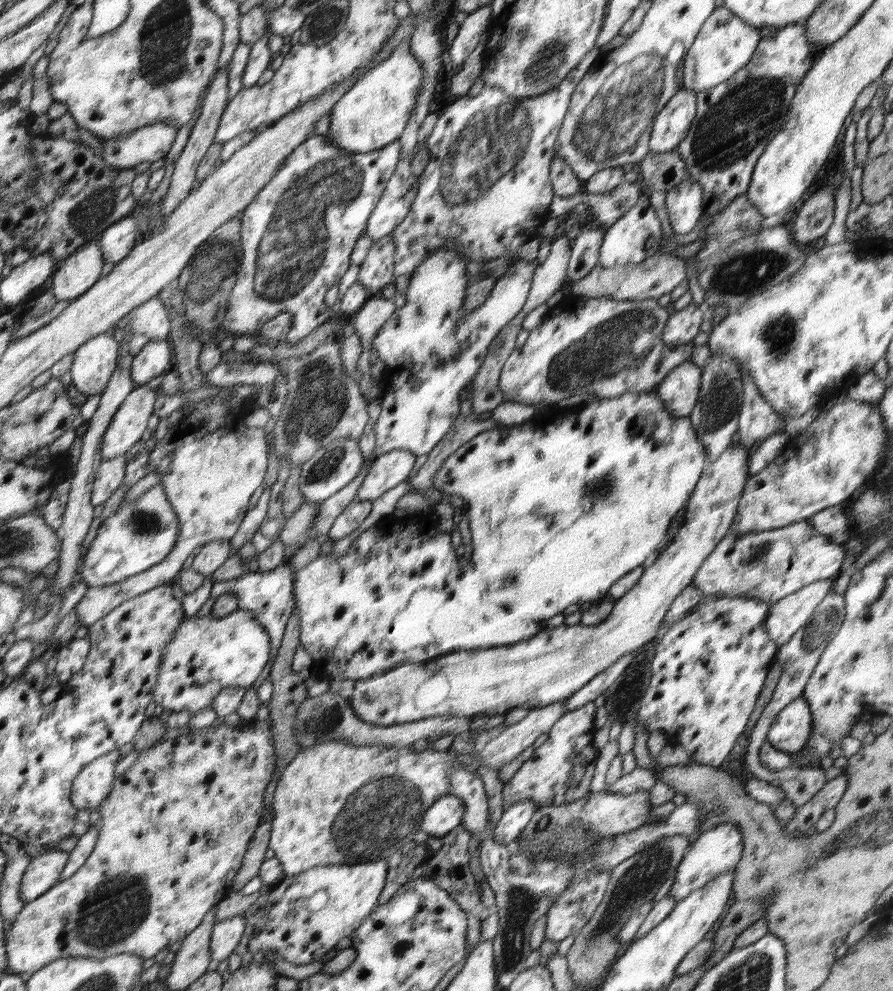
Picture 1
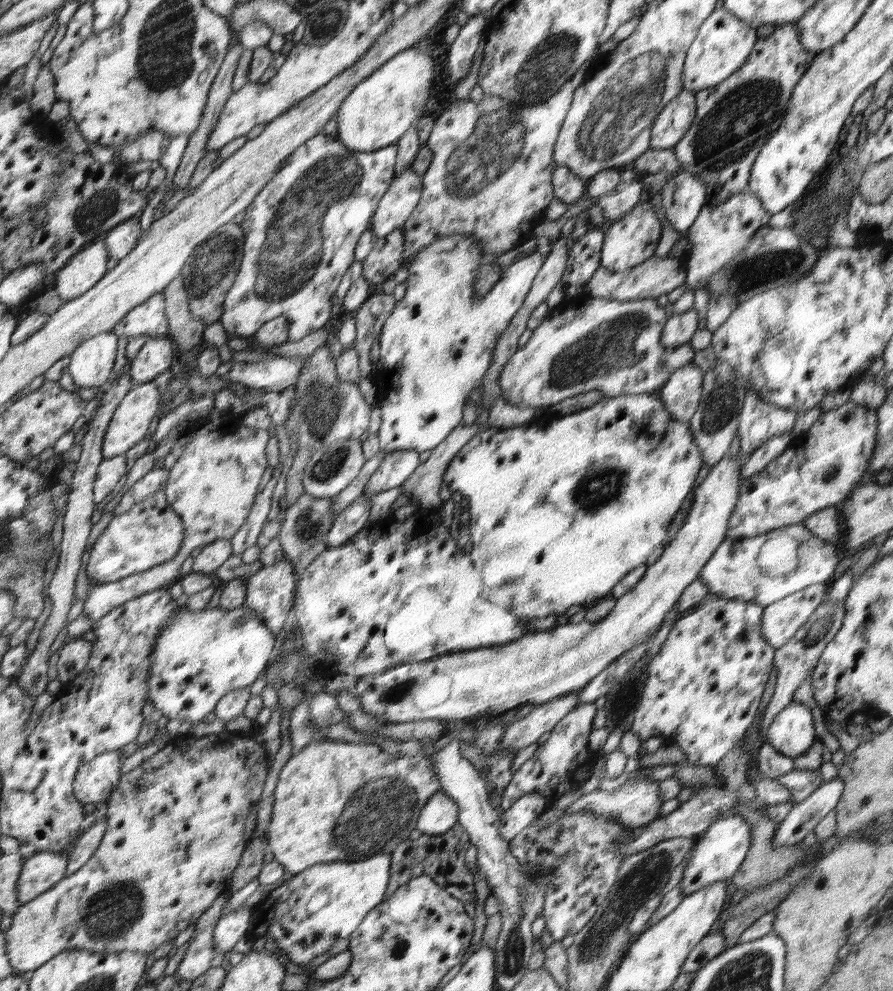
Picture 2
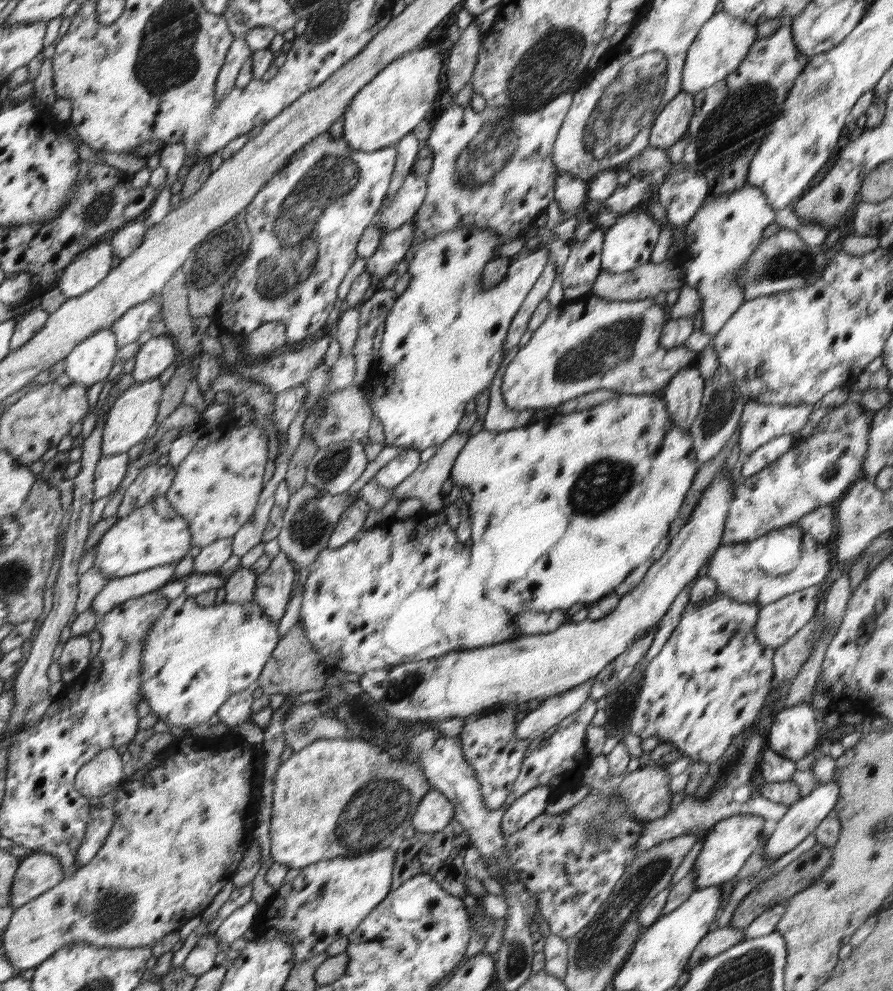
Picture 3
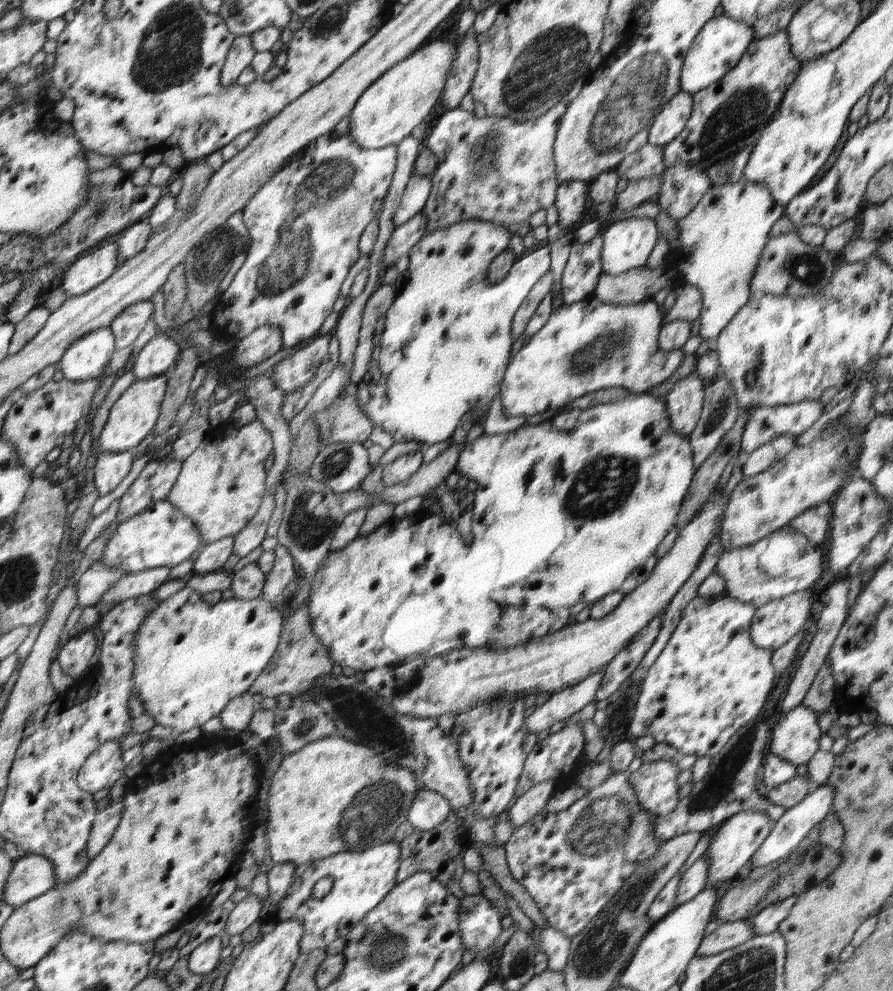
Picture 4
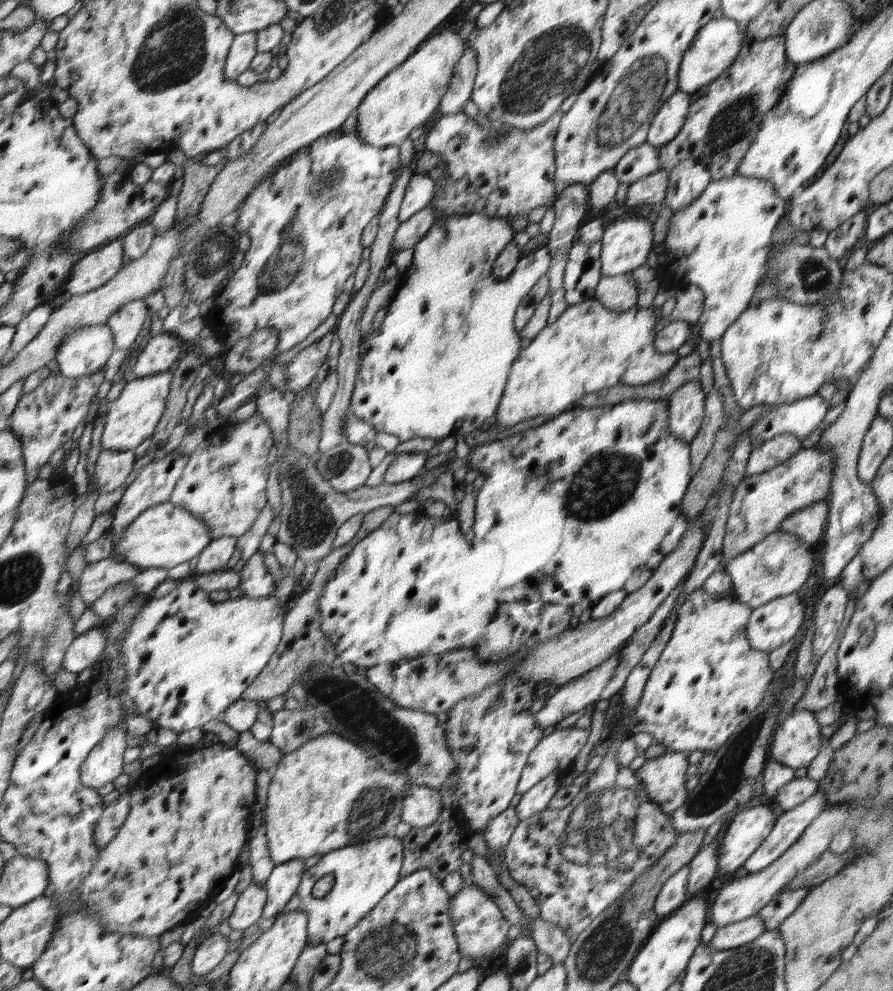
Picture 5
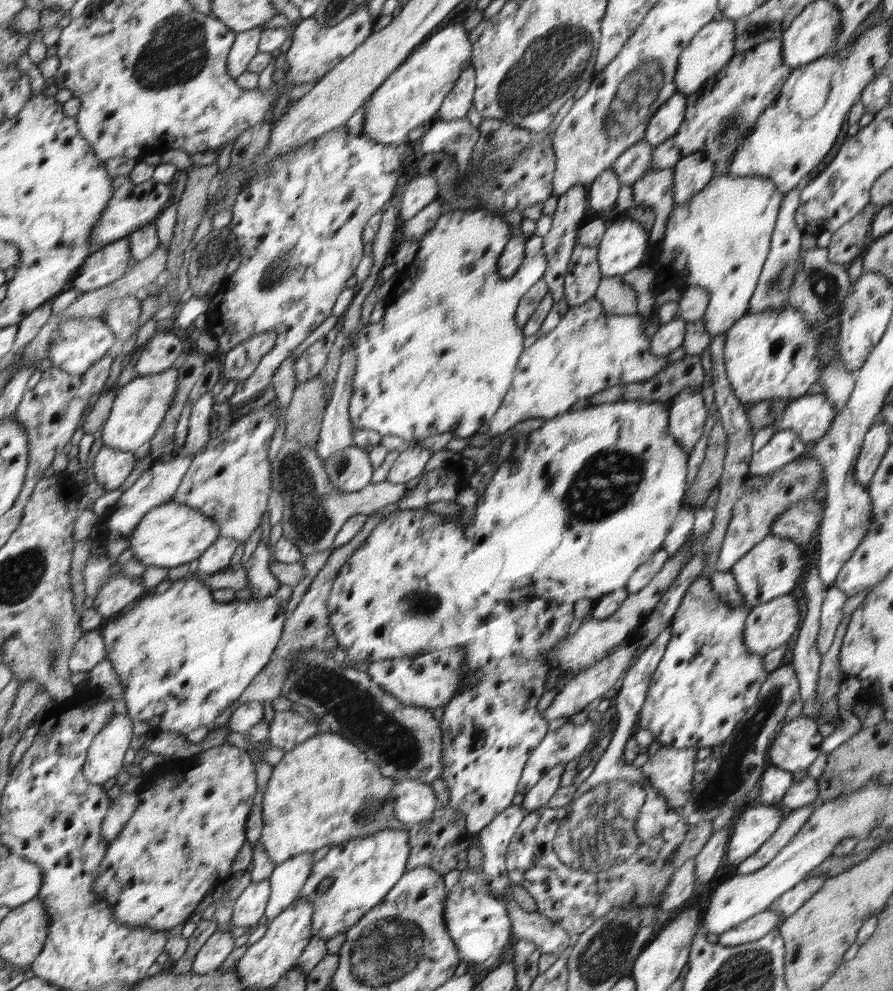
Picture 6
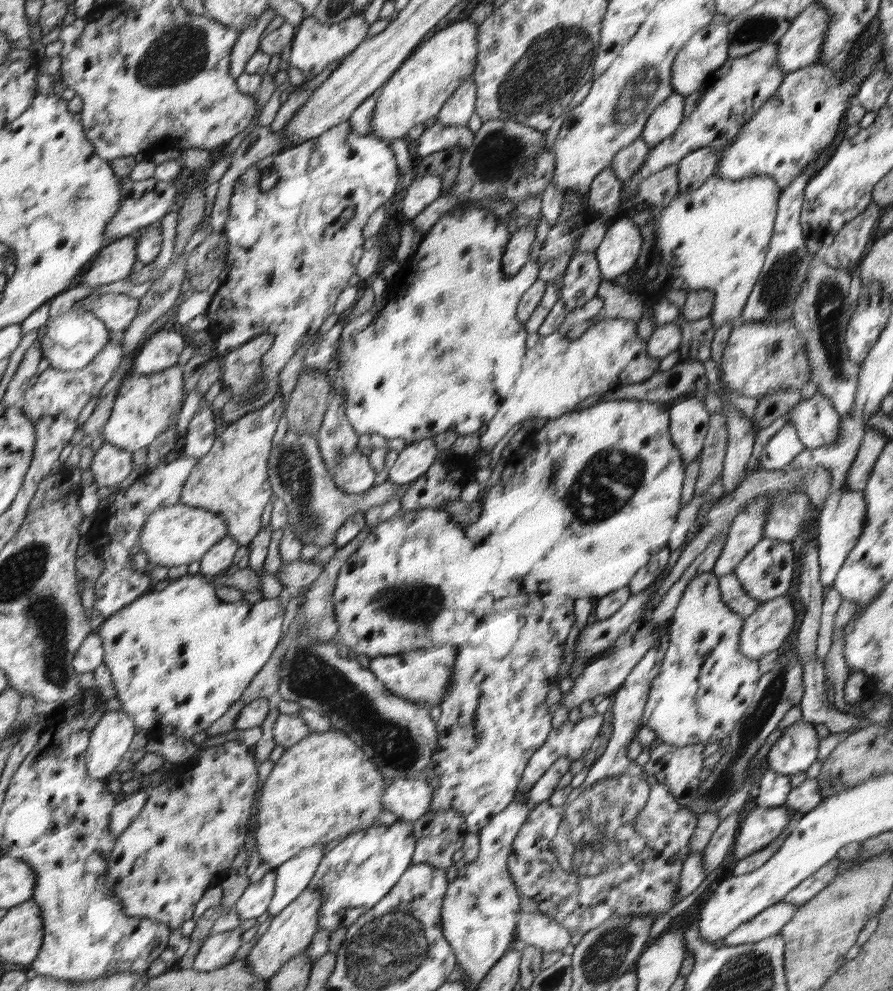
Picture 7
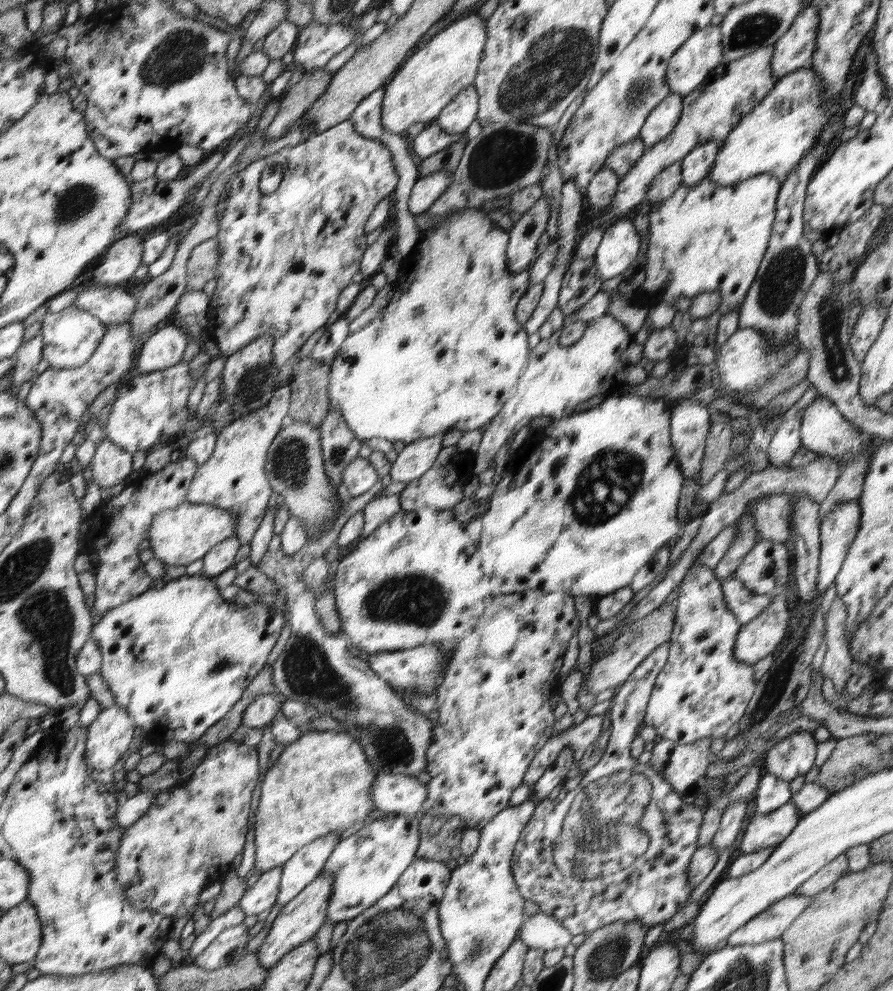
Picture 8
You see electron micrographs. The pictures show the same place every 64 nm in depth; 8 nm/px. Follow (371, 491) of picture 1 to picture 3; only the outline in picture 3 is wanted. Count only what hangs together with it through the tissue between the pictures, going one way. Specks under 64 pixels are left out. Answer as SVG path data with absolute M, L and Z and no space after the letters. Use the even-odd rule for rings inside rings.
M408 449L402 453L376 472L374 477L379 486L388 490L398 487L420 467L422 462L419 450Z

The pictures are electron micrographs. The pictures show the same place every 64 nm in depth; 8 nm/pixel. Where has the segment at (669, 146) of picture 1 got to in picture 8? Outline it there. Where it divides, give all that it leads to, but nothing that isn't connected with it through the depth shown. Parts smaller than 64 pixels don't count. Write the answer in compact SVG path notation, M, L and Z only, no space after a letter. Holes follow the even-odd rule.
M671 92L647 116L639 134L639 139L644 142L645 149L652 148L674 130L682 115L682 99L682 95Z

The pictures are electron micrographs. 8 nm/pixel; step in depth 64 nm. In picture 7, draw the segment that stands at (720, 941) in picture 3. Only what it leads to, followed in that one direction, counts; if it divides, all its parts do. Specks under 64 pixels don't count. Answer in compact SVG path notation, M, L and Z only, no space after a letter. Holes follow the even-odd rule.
M779 901L766 911L760 912L753 920L748 920L724 939L726 946L738 946L752 942L760 942L764 938L777 936L782 926L796 914L798 905Z

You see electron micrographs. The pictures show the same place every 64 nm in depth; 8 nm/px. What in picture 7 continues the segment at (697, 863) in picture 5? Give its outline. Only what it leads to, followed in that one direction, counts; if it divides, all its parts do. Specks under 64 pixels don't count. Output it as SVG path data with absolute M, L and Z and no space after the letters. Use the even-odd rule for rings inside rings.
M733 811L724 818L719 824L718 830L711 836L710 842L706 844L706 848L702 850L702 859L704 859L704 869L706 869L706 878L712 873L721 862L726 858L726 852L730 851L730 846L736 840L736 834L740 830L740 814L739 811Z

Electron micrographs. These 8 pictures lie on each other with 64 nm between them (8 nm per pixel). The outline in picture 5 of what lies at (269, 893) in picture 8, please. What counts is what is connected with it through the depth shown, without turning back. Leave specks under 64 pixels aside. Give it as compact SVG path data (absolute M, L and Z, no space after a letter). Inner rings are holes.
M253 883L240 893L240 901L229 920L232 930L244 930L256 924L263 916L263 908L267 904L266 887Z

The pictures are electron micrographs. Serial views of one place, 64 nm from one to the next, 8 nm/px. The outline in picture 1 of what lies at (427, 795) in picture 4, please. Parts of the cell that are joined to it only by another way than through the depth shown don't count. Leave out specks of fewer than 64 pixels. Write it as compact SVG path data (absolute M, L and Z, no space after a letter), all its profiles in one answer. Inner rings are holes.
M442 796L422 816L420 828L437 837L450 832L462 822L464 808L456 796Z

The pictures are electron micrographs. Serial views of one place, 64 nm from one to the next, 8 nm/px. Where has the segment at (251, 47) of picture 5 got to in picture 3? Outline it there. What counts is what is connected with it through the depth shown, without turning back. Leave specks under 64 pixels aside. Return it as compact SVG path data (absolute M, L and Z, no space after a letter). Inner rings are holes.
M237 36L219 76L218 86L216 86L218 87L218 92L216 92L218 101L228 98L228 95L236 88L240 76L240 68L252 56L252 53L253 50L246 45L244 36Z

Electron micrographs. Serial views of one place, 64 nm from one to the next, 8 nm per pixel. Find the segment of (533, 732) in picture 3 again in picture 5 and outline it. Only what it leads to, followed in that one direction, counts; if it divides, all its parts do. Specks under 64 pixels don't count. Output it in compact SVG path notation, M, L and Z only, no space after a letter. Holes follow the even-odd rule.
M617 653L610 660L606 660L599 667L579 676L578 680L572 680L560 688L554 696L540 703L537 715L537 724L541 728L558 724L574 712L597 703L608 684L613 680L621 660L621 654Z

